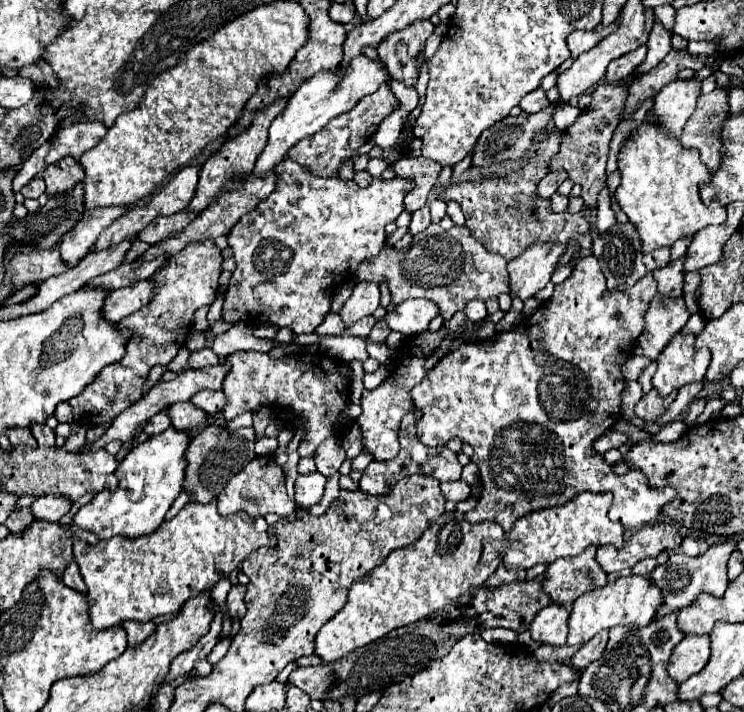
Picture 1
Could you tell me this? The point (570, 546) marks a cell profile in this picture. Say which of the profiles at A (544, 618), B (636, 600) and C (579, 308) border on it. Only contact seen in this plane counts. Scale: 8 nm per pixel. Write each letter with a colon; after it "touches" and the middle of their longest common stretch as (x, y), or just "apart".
A: apart
B: apart
C: touches (570, 501)

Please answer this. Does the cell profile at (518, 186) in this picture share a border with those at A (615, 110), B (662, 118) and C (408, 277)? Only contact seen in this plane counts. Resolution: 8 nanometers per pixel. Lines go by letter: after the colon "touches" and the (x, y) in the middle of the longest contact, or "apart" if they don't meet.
A: touches (554, 153)
B: apart
C: touches (485, 245)

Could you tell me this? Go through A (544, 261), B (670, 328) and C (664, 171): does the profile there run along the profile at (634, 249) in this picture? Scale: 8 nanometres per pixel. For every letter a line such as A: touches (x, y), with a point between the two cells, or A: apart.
A: apart
B: apart
C: touches (640, 241)

